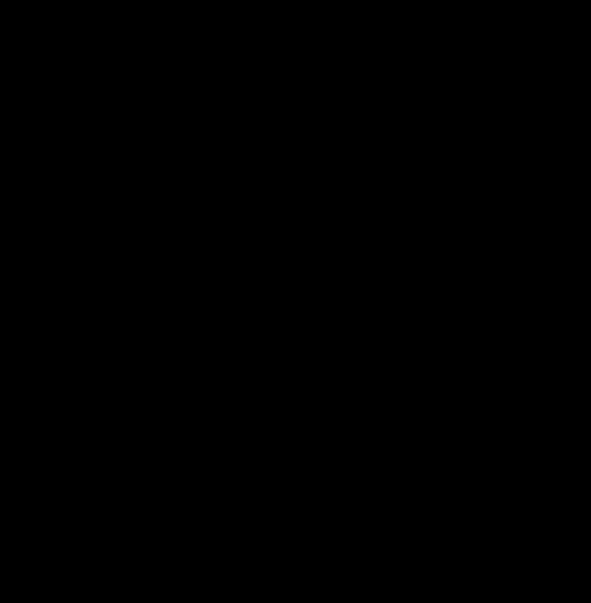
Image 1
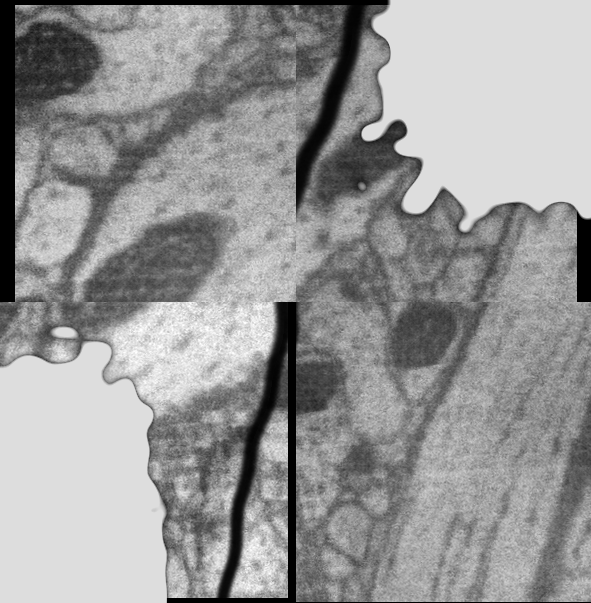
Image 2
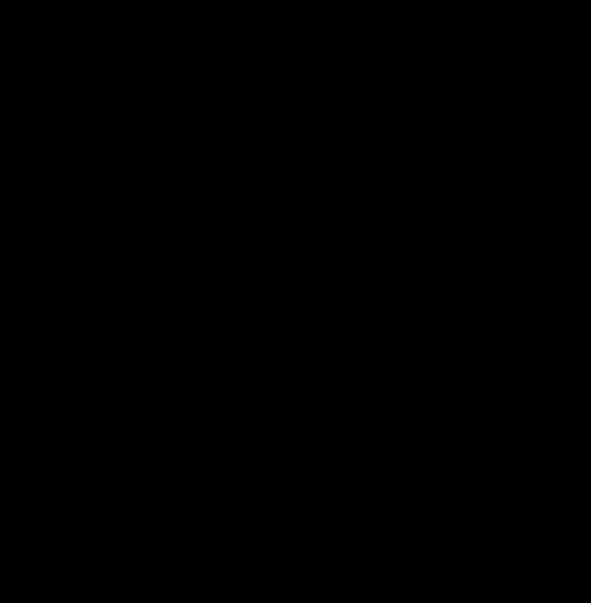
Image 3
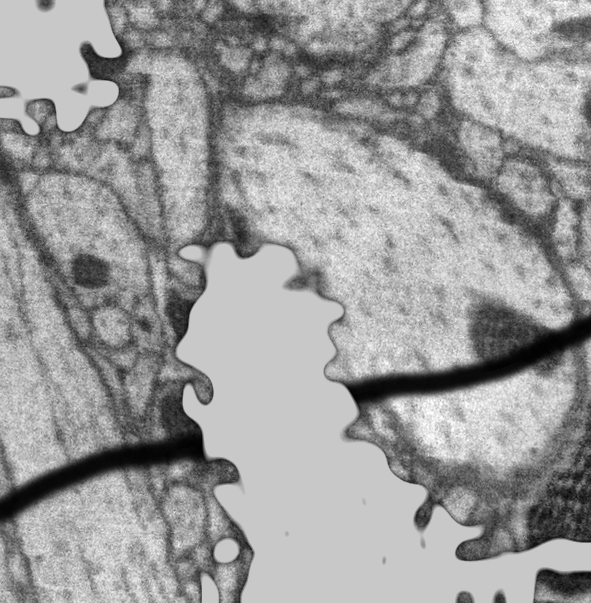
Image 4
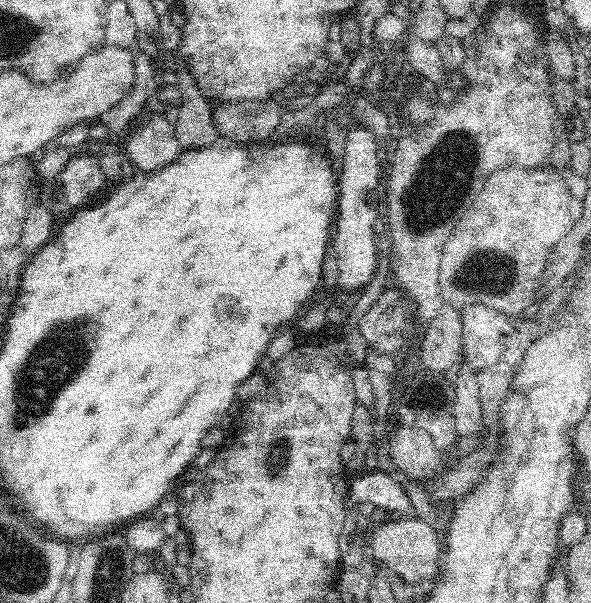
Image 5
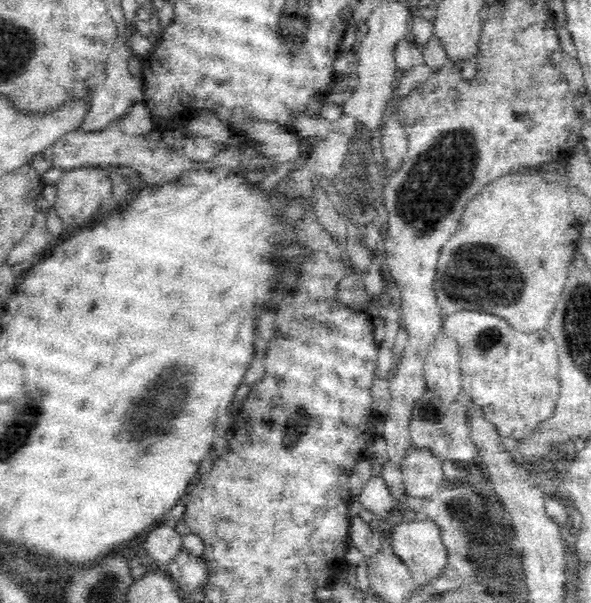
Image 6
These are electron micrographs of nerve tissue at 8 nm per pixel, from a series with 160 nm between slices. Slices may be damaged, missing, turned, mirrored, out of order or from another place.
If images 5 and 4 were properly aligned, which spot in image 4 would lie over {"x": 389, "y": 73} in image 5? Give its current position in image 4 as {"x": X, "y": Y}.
{"x": 203, "y": 80}

